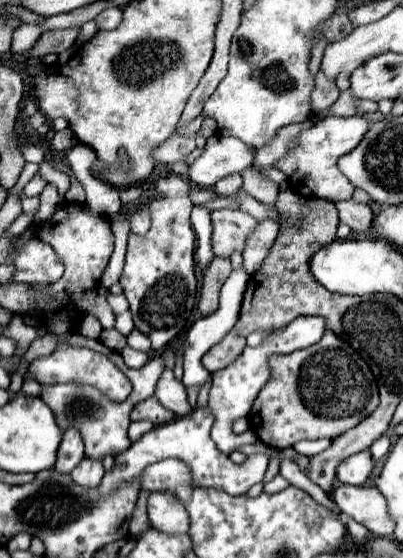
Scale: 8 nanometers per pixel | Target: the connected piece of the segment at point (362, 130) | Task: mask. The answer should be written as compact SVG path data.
M329 115L299 135L295 149L283 161L279 161L277 169L289 175L289 185L293 187L293 191L297 191L303 197L319 197L319 199L331 199L331 201L351 199L355 187L339 171L337 159L359 145L359 141L369 131L369 125L371 123L363 115L353 115L353 117Z

